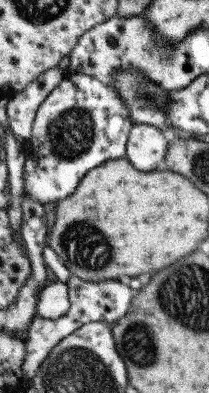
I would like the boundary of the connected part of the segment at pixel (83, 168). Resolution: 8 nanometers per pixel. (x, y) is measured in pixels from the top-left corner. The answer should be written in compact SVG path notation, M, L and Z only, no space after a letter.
M69 72L39 106L30 137L23 145L26 154L23 194L29 195L33 201L39 202L39 205L71 197L90 170L101 166L104 162L126 156L128 134L133 125L130 110L111 85L91 75Z

